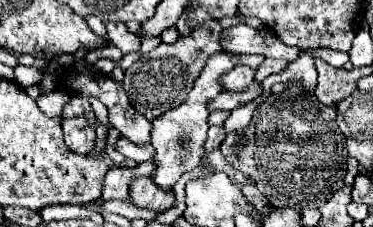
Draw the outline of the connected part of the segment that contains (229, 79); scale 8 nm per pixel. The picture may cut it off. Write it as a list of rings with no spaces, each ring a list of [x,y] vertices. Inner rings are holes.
[[[237,66],[231,72],[223,74],[223,80],[219,80],[219,82],[229,92],[243,92],[243,88],[247,88],[253,82],[253,78],[255,78],[255,70],[251,70],[247,66]]]

